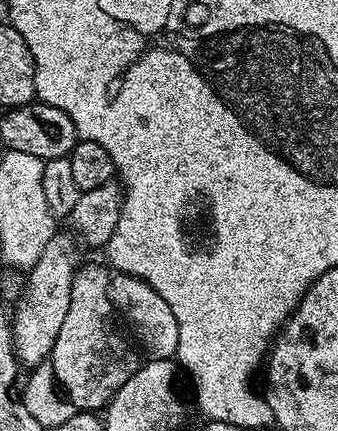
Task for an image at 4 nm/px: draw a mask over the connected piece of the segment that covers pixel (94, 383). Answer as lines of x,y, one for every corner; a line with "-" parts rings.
101,264
77,267
70,290
70,310
66,310
66,322
62,322
62,330
58,330
50,357
56,382
76,410
103,409
142,363
142,357
116,329
118,313
110,300
112,276

